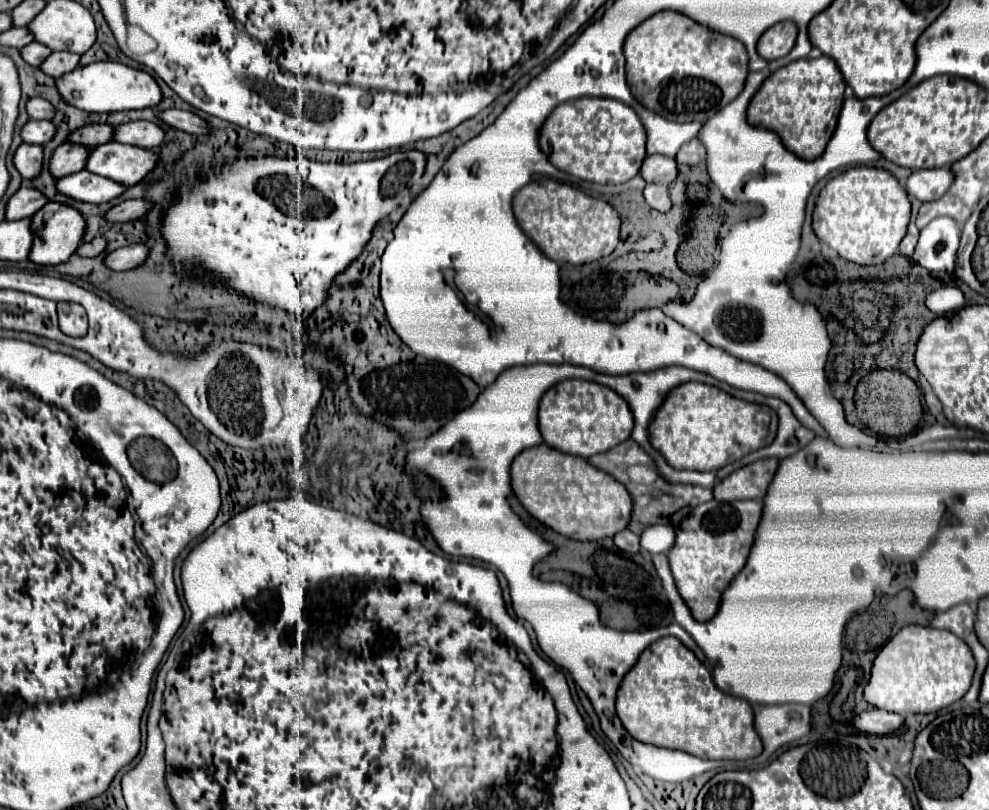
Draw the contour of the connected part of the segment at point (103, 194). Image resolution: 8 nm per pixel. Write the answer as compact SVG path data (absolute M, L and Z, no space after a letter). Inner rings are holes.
M77 171L63 179L57 179L55 189L69 199L99 205L119 197L125 191L125 185L115 183L111 179L103 179L99 175L91 175L89 171Z

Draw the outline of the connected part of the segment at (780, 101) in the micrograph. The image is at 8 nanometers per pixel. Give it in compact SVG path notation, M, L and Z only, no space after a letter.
M829 57L799 59L769 75L747 109L747 121L755 127L769 129L779 135L783 145L801 159L817 159L835 127L843 105L845 83L835 61Z

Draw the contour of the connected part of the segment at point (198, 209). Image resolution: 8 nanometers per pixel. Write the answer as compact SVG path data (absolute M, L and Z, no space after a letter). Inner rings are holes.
M411 149L351 165L319 163L307 157L241 157L227 165L205 167L197 179L179 183L173 201L163 209L159 231L167 245L165 255L177 271L287 311L303 325L327 301L335 275L341 275L363 253L375 223L393 213L409 191L409 181L423 175L425 159L421 151Z

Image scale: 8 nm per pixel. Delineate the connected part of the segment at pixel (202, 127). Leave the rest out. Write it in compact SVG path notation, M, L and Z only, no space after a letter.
M167 109L167 111L161 111L159 113L159 119L175 129L183 129L185 133L191 133L191 135L207 135L209 133L209 127L203 119L199 119L195 113L191 111L181 111L181 109Z

